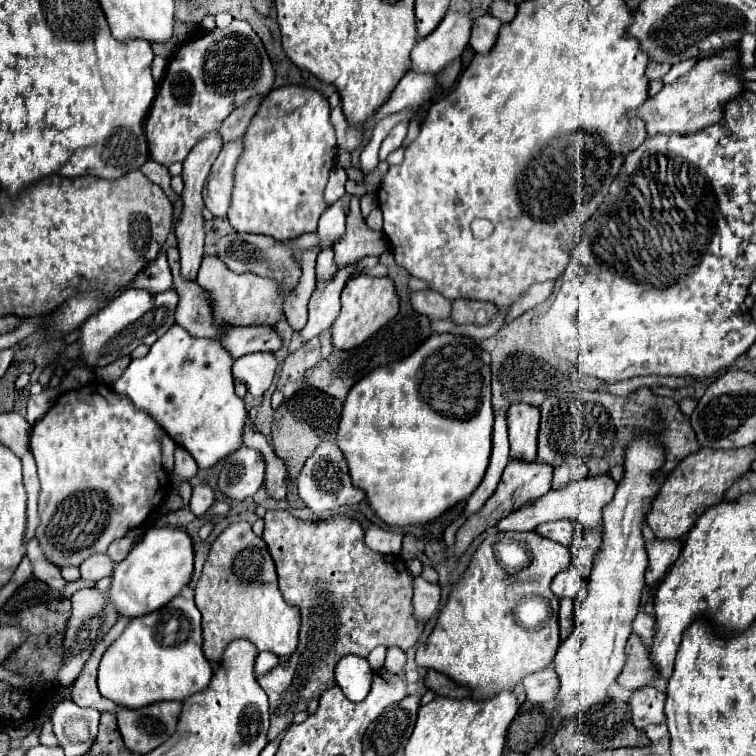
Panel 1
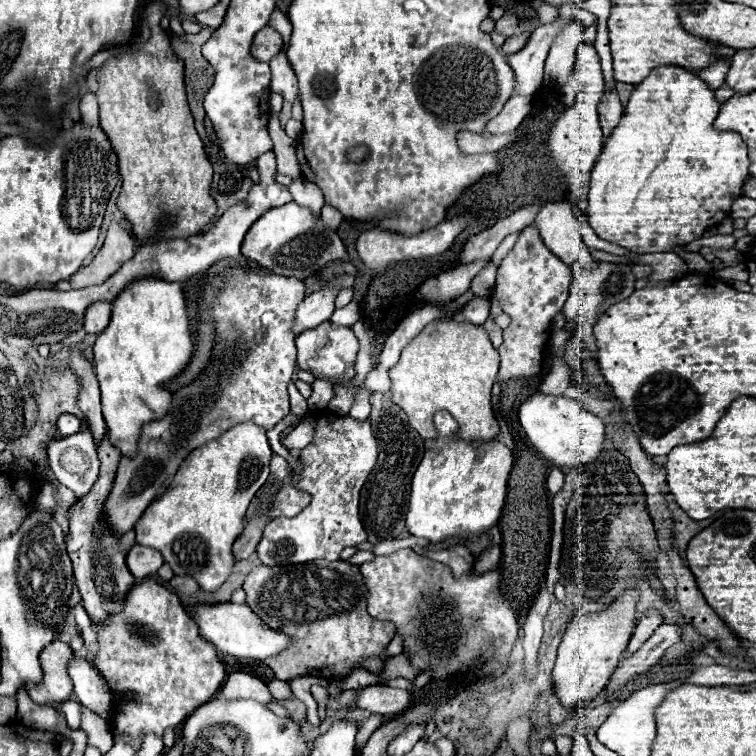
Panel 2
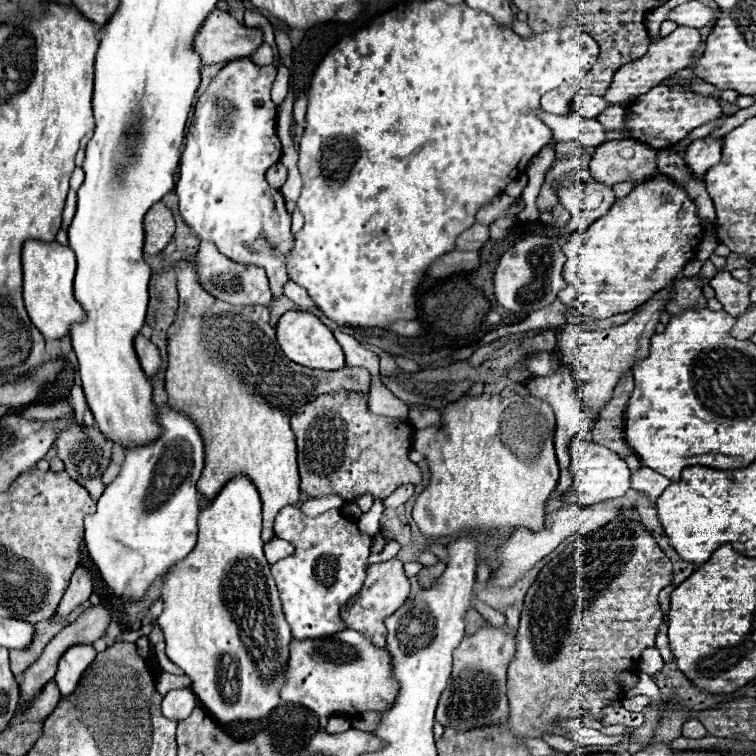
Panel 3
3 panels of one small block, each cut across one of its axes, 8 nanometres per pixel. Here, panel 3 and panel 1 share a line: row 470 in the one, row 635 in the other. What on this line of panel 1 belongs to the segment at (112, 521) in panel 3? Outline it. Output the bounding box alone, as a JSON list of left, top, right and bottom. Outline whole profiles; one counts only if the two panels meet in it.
[98,596,212,708]

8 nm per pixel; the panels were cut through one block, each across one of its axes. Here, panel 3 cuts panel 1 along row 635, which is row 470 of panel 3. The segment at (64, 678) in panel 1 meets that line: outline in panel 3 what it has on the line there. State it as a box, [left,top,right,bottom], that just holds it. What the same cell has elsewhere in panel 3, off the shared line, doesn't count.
[54,422,112,498]

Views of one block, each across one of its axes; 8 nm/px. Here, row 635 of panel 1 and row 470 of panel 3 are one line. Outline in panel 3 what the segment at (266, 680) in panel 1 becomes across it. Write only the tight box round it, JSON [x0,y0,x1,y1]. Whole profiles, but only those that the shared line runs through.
[290,392,422,502]

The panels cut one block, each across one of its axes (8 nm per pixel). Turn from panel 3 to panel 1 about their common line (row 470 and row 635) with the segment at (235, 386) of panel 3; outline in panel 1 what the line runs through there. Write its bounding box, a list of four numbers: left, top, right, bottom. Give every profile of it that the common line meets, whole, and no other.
[196,522,300,662]

